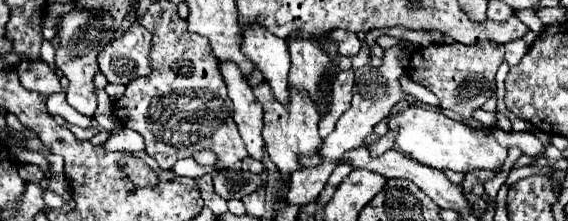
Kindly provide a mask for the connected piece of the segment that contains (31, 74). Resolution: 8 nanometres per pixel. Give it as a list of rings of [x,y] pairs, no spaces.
[[[21,60],[17,64],[17,74],[19,74],[23,88],[41,92],[43,96],[51,96],[63,90],[59,84],[59,76],[43,60],[37,60],[37,62]]]

